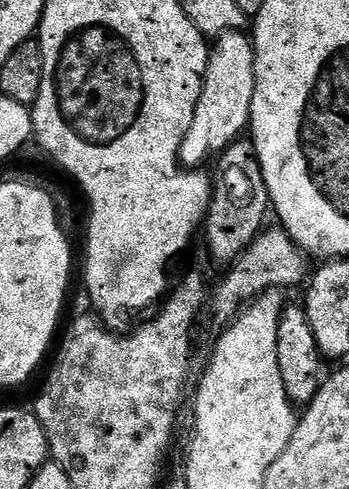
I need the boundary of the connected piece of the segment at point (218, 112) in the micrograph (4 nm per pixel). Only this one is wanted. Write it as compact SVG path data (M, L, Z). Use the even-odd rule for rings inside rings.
M227 32L215 37L214 47L208 58L208 72L204 75L202 94L198 98L198 106L194 110L194 122L190 122L190 130L180 147L180 162L189 170L199 169L208 159L219 157L235 140L245 135L252 122L252 103L254 102L254 86L256 85L256 50L251 39L247 40L244 32Z

